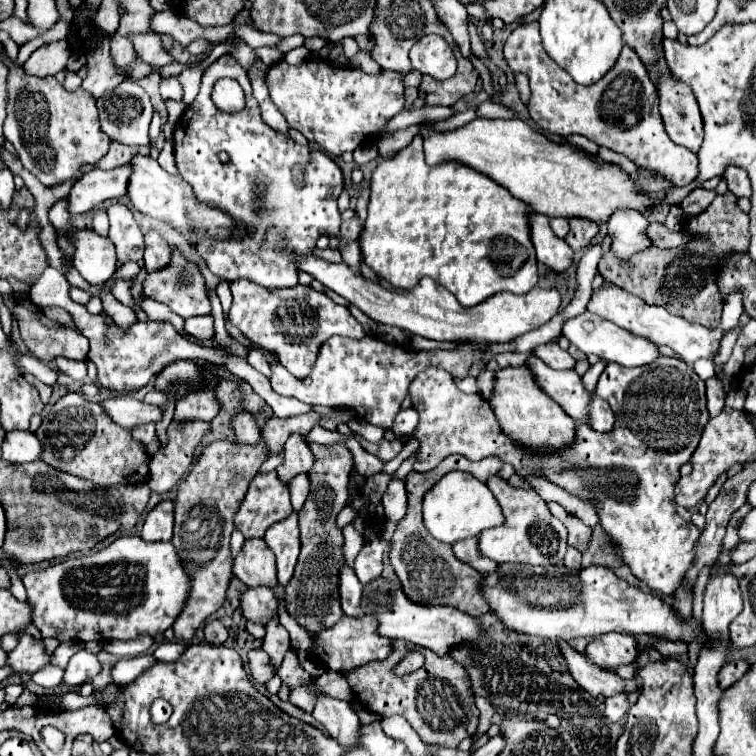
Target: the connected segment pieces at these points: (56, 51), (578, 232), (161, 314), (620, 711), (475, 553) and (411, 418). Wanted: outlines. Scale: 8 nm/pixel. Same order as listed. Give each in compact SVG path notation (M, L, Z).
M66 40L53 42L35 50L23 64L23 69L26 74L41 78L55 75L66 68L70 55Z
M571 218L569 226L571 226L571 230L569 230L569 234L567 234L565 240L569 242L569 246L575 252L579 252L581 248L589 246L591 240L595 238L595 234L599 232L599 226L595 222L583 222L581 218Z
M143 296L141 310L149 316L149 320L167 320L167 322L171 322L179 330L179 334L183 334L183 318L179 318L177 314L173 314L165 304L155 302L155 300Z
M617 694L617 696L609 696L605 700L605 716L611 722L619 722L629 710L629 700L627 694Z
M465 538L461 542L455 542L453 552L461 562L473 566L483 576L491 574L491 560L477 550L477 538Z
M407 408L407 410L401 410L395 420L393 420L393 426L391 426L391 432L395 436L403 436L403 434L411 434L417 426L417 410L413 408Z

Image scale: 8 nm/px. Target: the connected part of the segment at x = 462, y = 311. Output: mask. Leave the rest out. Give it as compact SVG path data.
M307 254L307 256L295 256L295 264L301 272L311 274L325 288L331 288L333 292L349 300L371 320L397 326L401 330L407 330L415 336L423 336L429 340L511 342L517 336L531 332L543 326L545 322L549 322L559 312L559 306L561 306L561 294L555 288L535 286L523 296L517 296L513 292L499 292L473 308L463 308L449 290L445 290L431 278L423 278L411 290L399 290L399 288L389 290L353 272L345 262L333 264L323 258L317 258L315 254Z

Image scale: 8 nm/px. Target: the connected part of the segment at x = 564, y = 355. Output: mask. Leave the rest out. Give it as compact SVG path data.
M547 342L547 344L541 344L533 350L533 354L537 358L541 358L547 366L551 366L553 370L573 370L577 360L563 348L559 348L557 342Z

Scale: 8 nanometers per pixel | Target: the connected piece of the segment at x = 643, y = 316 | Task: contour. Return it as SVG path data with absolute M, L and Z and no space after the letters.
M603 282L601 290L591 296L591 300L587 304L587 310L595 312L595 314L601 314L601 318L611 320L611 322L615 322L617 326L621 326L625 330L633 330L637 334L645 334L647 338L653 338L653 342L659 342L659 346L661 344L669 344L677 354L681 354L681 358L687 364L693 364L699 358L713 360L719 354L721 338L739 324L739 316L743 314L743 302L741 302L741 294L731 294L727 304L725 304L725 308L723 308L723 318L721 318L719 326L717 328L705 328L705 326L701 326L697 322L689 322L685 318L669 314L661 306L645 304L645 302L641 302L641 298L629 294L627 290L621 290L613 282Z

